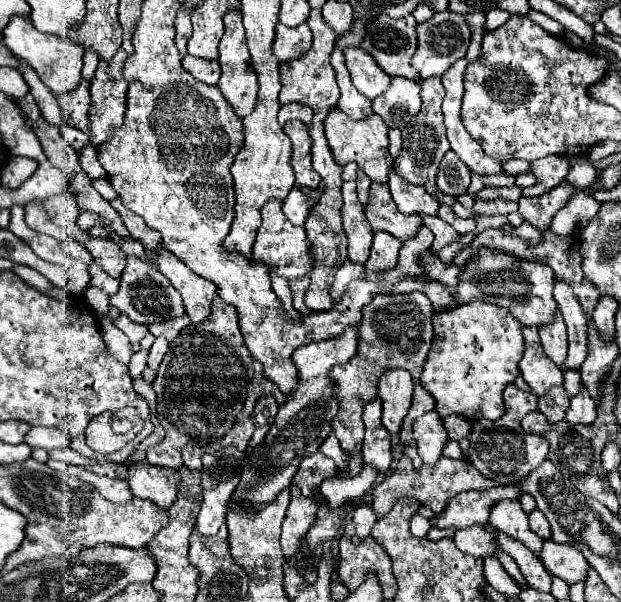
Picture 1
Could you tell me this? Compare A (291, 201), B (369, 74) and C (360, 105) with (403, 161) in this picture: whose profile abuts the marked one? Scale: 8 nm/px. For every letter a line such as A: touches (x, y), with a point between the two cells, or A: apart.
A: apart
B: apart
C: apart

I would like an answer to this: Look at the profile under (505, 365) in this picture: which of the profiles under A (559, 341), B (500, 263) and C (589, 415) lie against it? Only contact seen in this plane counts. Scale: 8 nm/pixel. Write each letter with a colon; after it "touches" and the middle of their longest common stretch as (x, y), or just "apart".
A: apart
B: touches (496, 305)
C: apart

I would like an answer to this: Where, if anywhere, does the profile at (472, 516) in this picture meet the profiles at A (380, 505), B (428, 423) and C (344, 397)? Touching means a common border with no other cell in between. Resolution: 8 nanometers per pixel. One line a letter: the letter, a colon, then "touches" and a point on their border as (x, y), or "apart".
A: touches (470, 490)
B: apart
C: apart

